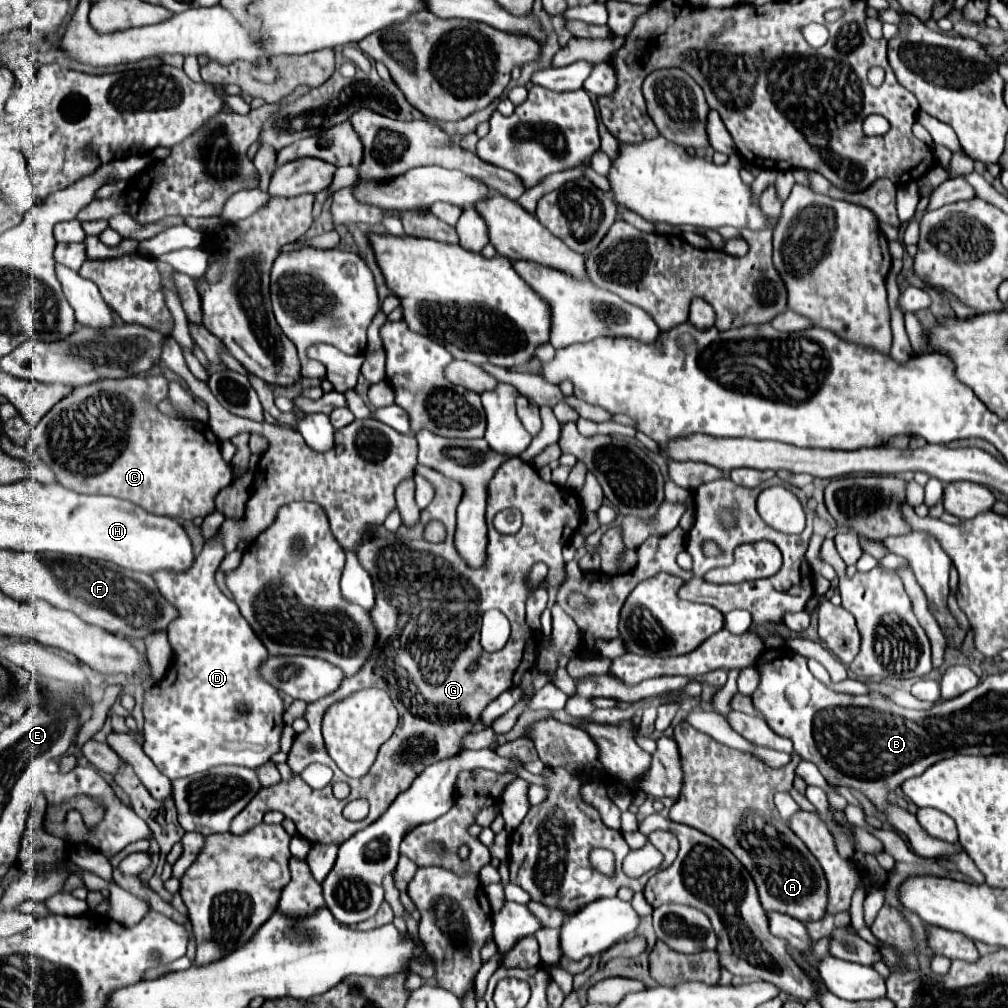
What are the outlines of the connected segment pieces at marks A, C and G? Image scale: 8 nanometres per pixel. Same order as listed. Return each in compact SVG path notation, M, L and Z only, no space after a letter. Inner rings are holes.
M687 721L675 727L673 737L681 747L685 781L677 803L669 809L669 819L695 827L711 835L713 839L721 841L721 845L725 845L749 869L749 873L753 873L753 879L757 881L761 905L767 911L779 911L779 913L791 915L801 923L821 919L825 915L825 901L827 901L825 875L821 873L821 867L817 865L817 861L799 861L799 849L789 847L789 829L785 829L777 811L775 811L775 823L773 823L773 795L777 791L791 791L793 769L795 769L793 761L781 769L773 769L763 761L759 761L755 755L731 749L715 741L711 735L697 731Z
M163 375L99 379L89 385L75 387L63 397L37 427L31 429L31 441L41 459L57 473L57 481L67 489L87 495L113 495L127 499L151 513L175 519L207 517L215 511L217 493L233 481L231 465L221 457L219 439L205 423L173 419L157 409L157 397L167 395L167 379Z
M519 457L507 459L505 463L501 463L495 471L495 475L491 477L491 491L487 497L487 525L489 525L489 545L487 545L487 563L483 569L469 569L465 567L465 561L461 561L459 553L453 547L453 533L455 533L455 511L457 505L461 503L463 497L463 485L455 479L449 479L445 475L441 475L439 471L433 471L429 467L417 465L417 473L423 475L425 479L429 479L429 483L435 489L435 497L433 501L427 505L427 509L421 511L421 521L417 527L399 527L397 533L389 533L385 527L377 529L375 533L371 533L369 537L365 537L365 541L361 543L361 549L357 551L357 557L361 561L361 565L371 573L373 577L373 585L375 585L375 595L377 595L377 605L373 607L373 621L377 621L377 629L381 629L381 645L377 645L377 653L373 653L373 661L369 661L369 665L365 665L365 669L361 669L361 673L369 673L367 675L367 687L379 687L385 689L397 711L399 711L399 725L395 729L395 733L391 735L391 739L387 743L381 745L377 759L371 767L371 775L367 775L363 781L359 779L357 783L349 783L351 785L351 793L347 799L335 799L333 795L333 783L337 781L349 781L345 775L341 775L341 771L337 769L337 765L331 761L331 757L325 753L323 743L321 743L321 721L325 711L337 703L343 697L343 687L341 691L323 697L321 701L313 701L307 707L305 719L309 723L307 731L299 733L293 741L293 747L289 751L289 767L293 769L293 779L289 783L277 783L273 787L263 787L261 793L257 793L257 797L253 797L253 801L231 821L231 833L233 835L241 835L245 831L249 831L251 827L259 825L263 821L263 815L267 811L281 811L285 817L293 819L297 825L299 835L303 835L309 843L325 843L325 845L341 845L343 841L347 841L353 833L357 833L359 829L367 827L369 823L373 823L377 819L377 815L381 815L389 803L403 793L405 789L409 789L409 785L413 783L413 779L417 777L415 769L425 769L431 763L449 759L459 755L461 751L465 751L463 747L463 739L465 735L471 733L473 725L479 723L481 713L485 711L485 707L495 701L503 691L515 689L519 687L523 675L535 667L535 659L537 659L537 647L535 647L535 639L533 639L533 661L525 661L525 651L527 645L531 641L531 629L525 623L525 601L527 595L533 589L525 587L525 575L531 569L533 563L537 561L545 561L549 567L549 575L543 581L547 587L551 587L553 583L559 583L563 579L563 557L561 557L561 549L565 547L565 543L569 541L569 537L563 537L563 529L569 523L569 519L573 521L571 527L575 527L579 523L581 517L581 505L579 505L579 497L567 489L557 487L555 483L545 483L537 471L529 465L519 461ZM515 507L523 513L523 527L519 529L519 533L515 535L501 535L495 527L493 527L493 517L501 511L501 509L509 509ZM433 519L441 519L441 523L447 529L447 539L441 543L429 543L423 539L423 531L425 525ZM487 609L499 609L505 613L505 617L511 623L511 637L507 641L507 645L501 651L495 653L487 653L485 649L481 649L479 645L479 629L481 629L481 615ZM409 649L425 649L425 655L431 653L431 667L425 667L425 679L421 673L419 663L415 661L415 657L411 655ZM401 697L415 697L415 713L401 701ZM311 763L323 763L327 767L333 769L333 779L327 787L323 789L311 789L303 779L301 779L301 771L311 765ZM353 799L367 799L371 805L369 815L363 821L347 821L343 817L343 807L353 801Z

